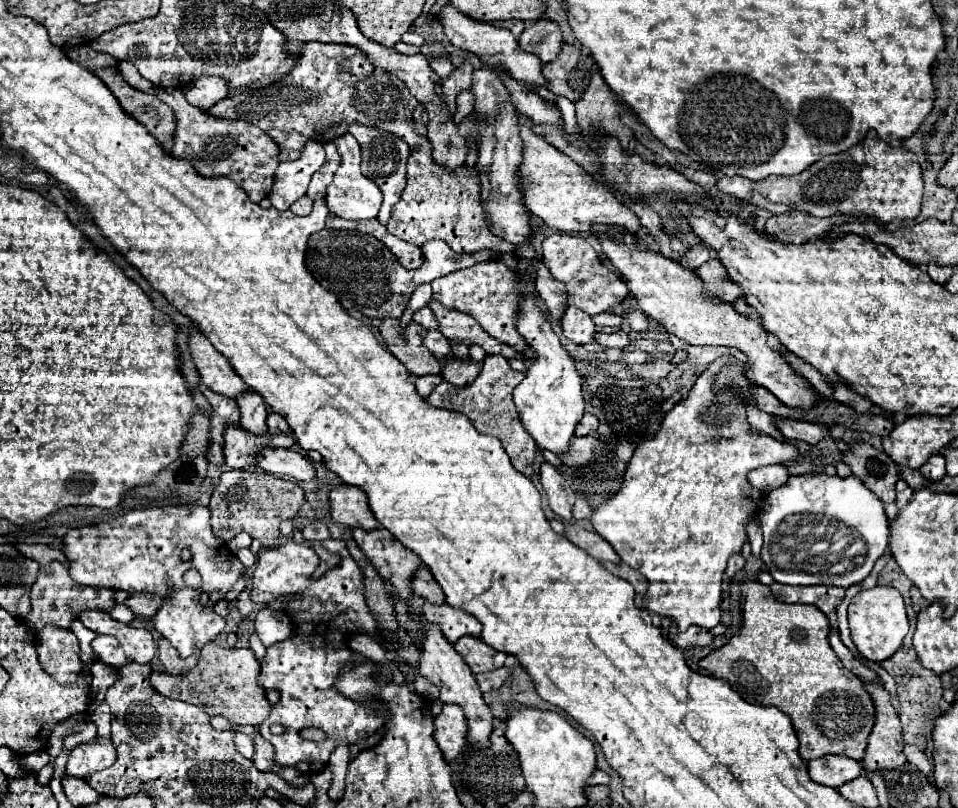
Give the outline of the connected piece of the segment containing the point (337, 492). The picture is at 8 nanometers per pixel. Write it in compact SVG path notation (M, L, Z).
M336 485L330 491L330 515L334 521L354 529L376 529L376 517L368 507L366 493L352 485Z

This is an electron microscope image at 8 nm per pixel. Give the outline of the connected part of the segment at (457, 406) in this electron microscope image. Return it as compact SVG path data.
M488 355L484 359L484 371L480 373L480 379L476 379L476 383L472 383L472 387L460 389L460 387L452 387L450 383L442 381L426 401L434 407L440 407L440 409L460 411L462 415L466 415L472 421L472 425L480 433L498 437L502 441L506 453L510 455L514 469L520 471L522 475L530 477L532 475L532 461L536 457L536 443L528 435L528 431L522 427L520 415L518 415L514 401L512 401L512 391L522 379L524 379L524 373L514 371L502 355Z

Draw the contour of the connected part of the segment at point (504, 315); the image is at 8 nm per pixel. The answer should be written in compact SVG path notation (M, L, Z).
M488 261L488 263L478 263L468 269L460 269L456 273L450 273L446 277L434 279L432 281L432 297L440 303L444 303L450 309L464 311L472 315L486 333L490 333L494 339L508 343L510 347L516 347L516 351L526 351L528 345L524 345L524 339L516 335L516 307L518 307L518 297L516 297L516 281L514 273L500 261Z

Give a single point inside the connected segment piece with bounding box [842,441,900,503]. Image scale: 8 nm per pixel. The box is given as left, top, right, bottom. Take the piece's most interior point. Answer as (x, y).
(879, 473)

